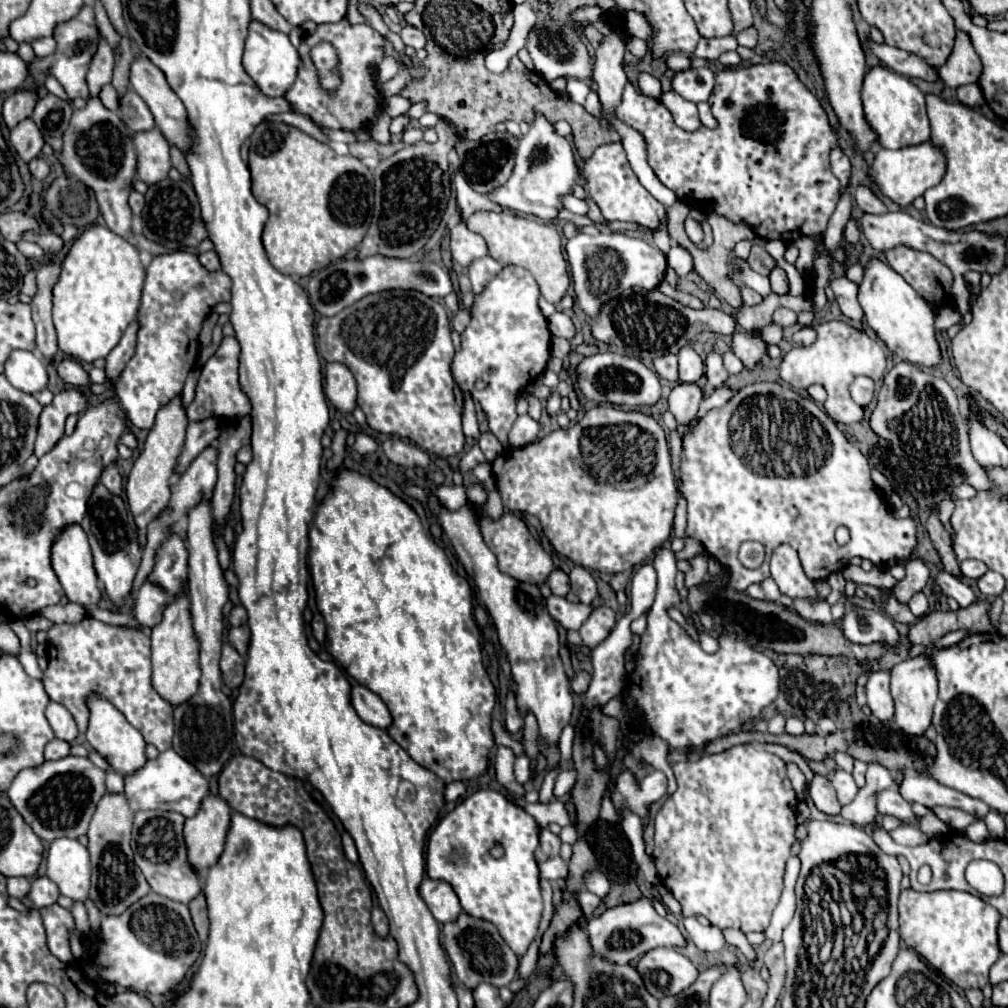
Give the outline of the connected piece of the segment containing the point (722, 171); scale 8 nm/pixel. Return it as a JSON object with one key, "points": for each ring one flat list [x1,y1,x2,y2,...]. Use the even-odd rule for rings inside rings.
{"points":[[782,62,756,64,750,68,726,68,716,74,716,94,712,94,708,100,712,114,718,120,718,128,708,130,702,126,696,132,686,132,674,126,672,114,668,114,668,108,660,100,638,94,628,82,622,102,616,108,616,116,634,130,642,132,648,144,650,168,658,180,678,196,678,200,706,214,716,212,732,222,746,222,752,226,756,236,764,240,790,242,800,236,822,234,840,198,840,182,832,174,828,162,828,152,836,146,836,136,818,98,810,94,806,86,802,90,800,84,802,82,796,78,792,68],[762,86,784,88,772,90,780,94,766,94,770,100,764,100,760,94,756,94,756,88]]}

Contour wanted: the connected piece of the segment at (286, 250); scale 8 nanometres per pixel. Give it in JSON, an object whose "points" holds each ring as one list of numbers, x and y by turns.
{"points":[[262,122,252,138,250,138,250,172,252,172,252,192,254,192,254,198,264,204,270,212,270,218,268,218,268,224,264,226,264,236,262,236,262,242,264,242,264,248,266,248,266,254,268,254,268,260,270,264,286,274,286,276,310,276,312,272,318,272,322,268,326,268,330,262,334,260,340,260,344,258,352,248,356,248,362,238,366,236,368,232,368,226,370,226,370,218,372,218,372,208,374,208,374,170,376,166,380,164,382,158,374,158,374,156,366,156,366,158,354,158,354,156,338,156,328,144,320,142,305,132,300,132,298,128,292,128,292,126,286,126,286,124,278,124,278,122]]}

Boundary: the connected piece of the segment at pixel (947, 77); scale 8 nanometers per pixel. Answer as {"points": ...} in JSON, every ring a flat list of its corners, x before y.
{"points":[[962,30,956,32,954,48,948,60,938,68,938,76,946,86,958,88,962,84,972,84,978,82,982,64,978,60,978,54,972,48,970,36]]}

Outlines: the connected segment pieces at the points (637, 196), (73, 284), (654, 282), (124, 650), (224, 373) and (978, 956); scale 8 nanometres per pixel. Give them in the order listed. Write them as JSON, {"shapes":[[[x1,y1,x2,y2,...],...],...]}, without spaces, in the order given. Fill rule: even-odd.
{"shapes":[[[610,142,598,146,588,160,582,162,582,176,586,180,586,188,592,190,592,196,598,198,598,206,604,216,604,224,614,220,622,222,636,222,640,226,648,226,656,230,660,224,666,222,666,208,640,184,636,174,626,160,626,150,622,142],[598,190,598,194,596,194]],[[96,224,76,238,62,262,60,278,54,286,52,320,58,334,58,348,66,358,94,362,106,358,122,338,128,324,136,318,144,268,136,246]],[[578,232,576,236,568,238,566,254,574,280,576,302,588,316,596,316,598,308,606,300,618,296,618,292,626,288,656,288,666,272,666,254,660,248,622,232,598,236]],[[92,616,76,624,52,624,48,630,48,668,42,684,50,700,64,704,74,716,78,730,86,732,88,712,84,698,90,692,100,692,110,700,128,722,140,730,146,744,154,744,160,752,172,746,174,706,164,700,152,686,150,666,150,638,144,632,110,626]],[[224,336,214,356,202,368,196,386,196,398,194,404,190,404,190,420,204,420,212,414,219,419,240,420,250,413,251,404,238,386,238,354,240,354,238,340]],[[910,888,900,892,898,910,900,936,908,948,914,948,930,966,940,970,946,978,964,990,986,986,988,970,1000,958,1000,912,996,908,968,892,916,892]]]}

